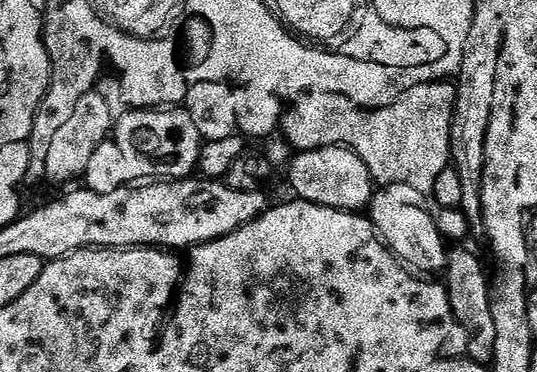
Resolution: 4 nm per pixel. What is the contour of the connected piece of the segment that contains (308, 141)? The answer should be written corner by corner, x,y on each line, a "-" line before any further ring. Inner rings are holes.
309,64
309,88
293,92
279,125
289,144
297,152
320,148
349,148
367,166
369,175
378,185
402,184
422,194
432,193
435,178
450,167
453,103
457,89
445,80
432,80
418,86
394,91
397,104
393,108
373,108
373,116
357,116
353,112
353,96
337,92
337,88
313,88
321,84
321,72
313,80
313,64
-
369,120
369,124
365,124

